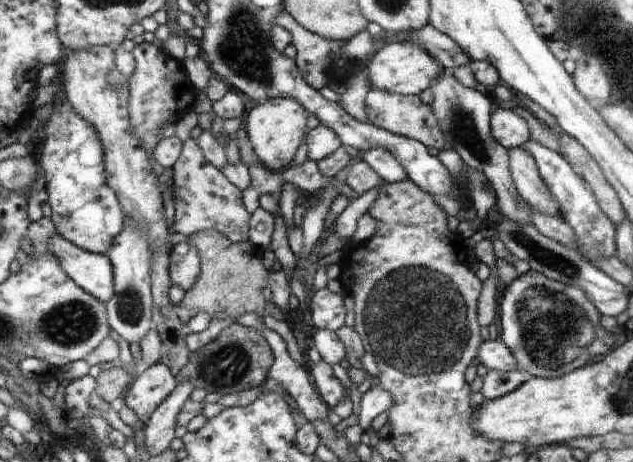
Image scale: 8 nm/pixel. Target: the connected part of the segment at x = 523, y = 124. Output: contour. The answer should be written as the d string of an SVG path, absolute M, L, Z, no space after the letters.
M497 109L490 116L490 127L495 140L503 148L514 149L532 140L530 123L515 109Z

